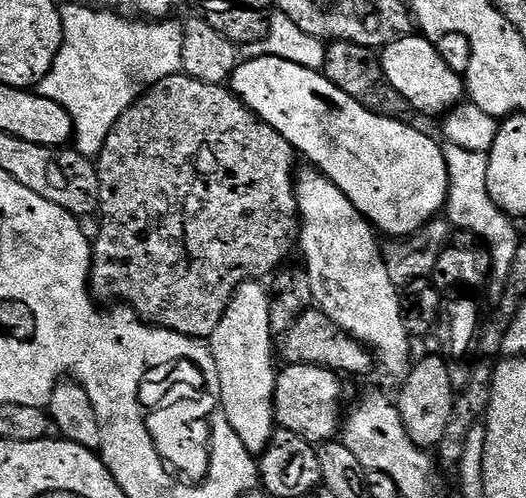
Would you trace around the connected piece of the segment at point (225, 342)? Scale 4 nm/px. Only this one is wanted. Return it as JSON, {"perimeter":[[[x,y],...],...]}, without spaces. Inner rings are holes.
{"perimeter":[[[258,281],[246,282],[235,290],[231,303],[225,308],[225,316],[221,316],[221,324],[211,333],[209,345],[211,355],[217,364],[217,378],[219,380],[219,393],[217,395],[218,405],[229,420],[229,425],[237,436],[241,436],[241,444],[250,454],[259,456],[267,449],[277,429],[275,420],[275,379],[277,377],[277,350],[271,341],[271,325],[269,324],[269,308],[271,299],[268,291],[263,291]]]}

